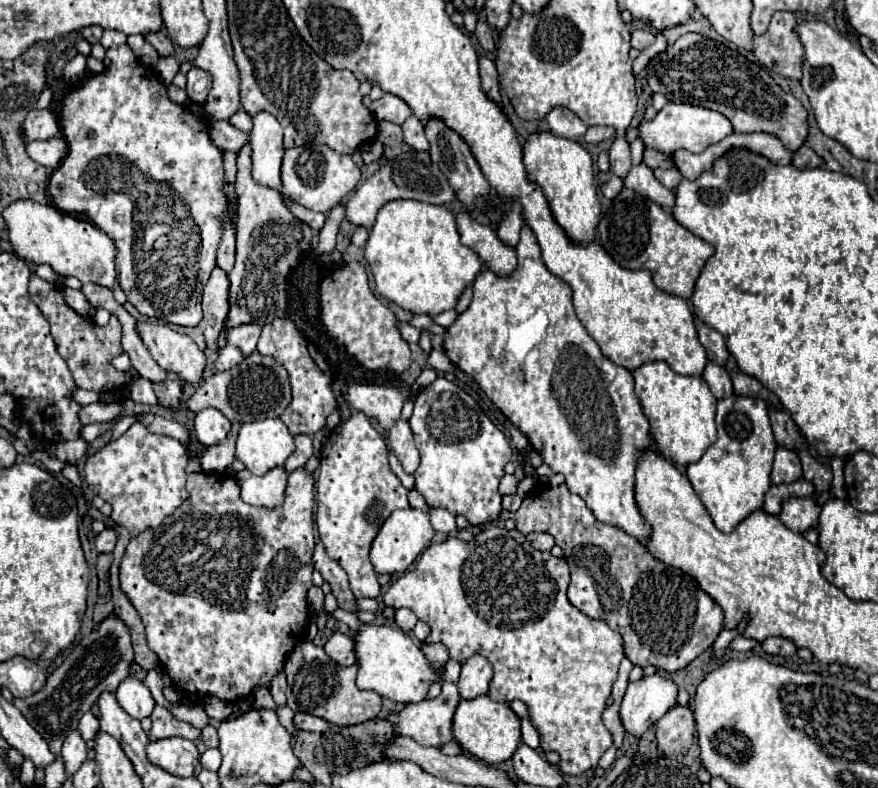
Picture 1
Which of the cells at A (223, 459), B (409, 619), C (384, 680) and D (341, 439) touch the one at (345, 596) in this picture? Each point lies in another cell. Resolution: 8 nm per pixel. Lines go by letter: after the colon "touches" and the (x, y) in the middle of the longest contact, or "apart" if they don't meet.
A: apart
B: apart
C: touches (346, 611)
D: touches (339, 565)

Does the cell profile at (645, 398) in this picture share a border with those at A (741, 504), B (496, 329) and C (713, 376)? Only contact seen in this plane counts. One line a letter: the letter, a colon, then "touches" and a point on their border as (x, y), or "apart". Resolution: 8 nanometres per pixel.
A: touches (714, 441)
B: touches (642, 410)
C: touches (709, 387)

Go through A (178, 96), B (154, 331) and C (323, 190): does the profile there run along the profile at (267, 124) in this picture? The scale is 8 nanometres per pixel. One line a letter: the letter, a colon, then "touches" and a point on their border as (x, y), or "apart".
A: apart
B: apart
C: touches (280, 170)

